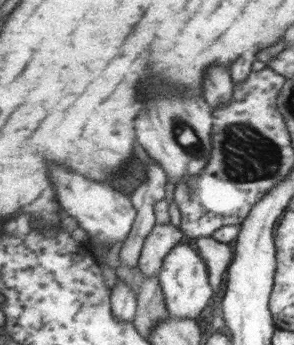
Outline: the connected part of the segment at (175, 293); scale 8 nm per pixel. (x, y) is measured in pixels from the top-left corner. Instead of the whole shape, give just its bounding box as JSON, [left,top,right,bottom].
[157,245,213,319]

